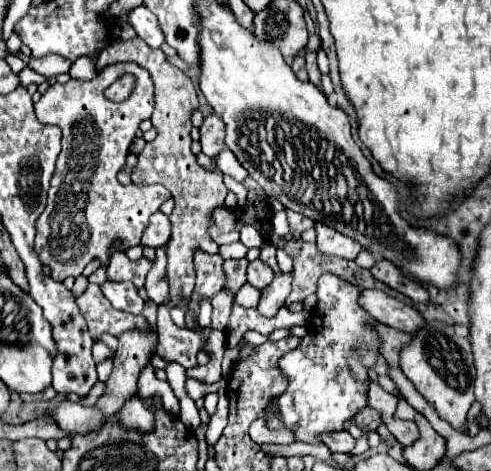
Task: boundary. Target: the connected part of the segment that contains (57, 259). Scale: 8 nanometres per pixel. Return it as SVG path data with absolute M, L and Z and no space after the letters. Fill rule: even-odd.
M110 65L92 81L68 81L64 85L54 83L52 87L48 87L48 91L40 97L40 101L34 107L36 107L36 117L40 123L52 123L62 129L62 151L58 155L56 169L52 175L48 205L36 223L34 249L40 257L40 263L50 267L52 271L50 277L54 281L64 281L66 277L80 277L84 267L94 259L100 261L100 267L106 267L116 241L120 241L118 251L126 251L128 247L138 245L150 215L156 213L164 201L170 199L168 189L162 185L146 185L146 187L126 185L124 187L116 181L116 173L122 169L122 163L128 155L128 147L134 141L134 135L140 123L144 119L150 119L154 111L154 85L148 73L144 73L144 69L140 69L138 65ZM126 73L136 77L136 89L132 91L130 99L122 103L108 101L104 97L104 89L110 87L116 79L120 79Z

